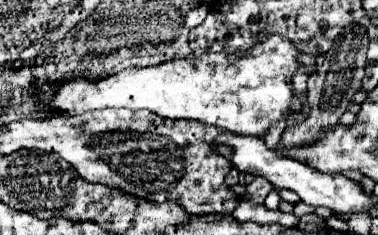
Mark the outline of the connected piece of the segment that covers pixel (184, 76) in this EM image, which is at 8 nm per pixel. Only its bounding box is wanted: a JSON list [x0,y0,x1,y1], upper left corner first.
[48,35,302,137]

